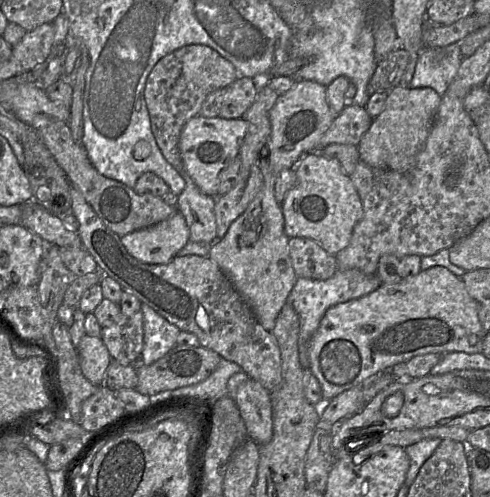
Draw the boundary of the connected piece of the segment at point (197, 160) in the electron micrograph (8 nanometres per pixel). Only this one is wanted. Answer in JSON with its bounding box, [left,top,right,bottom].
[179,115,248,197]

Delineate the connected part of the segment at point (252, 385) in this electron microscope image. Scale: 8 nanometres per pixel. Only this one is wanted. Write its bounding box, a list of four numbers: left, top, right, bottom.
[234,378,273,445]

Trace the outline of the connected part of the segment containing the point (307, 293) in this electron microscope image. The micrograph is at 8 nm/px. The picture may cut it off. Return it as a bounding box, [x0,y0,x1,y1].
[287,269,382,369]

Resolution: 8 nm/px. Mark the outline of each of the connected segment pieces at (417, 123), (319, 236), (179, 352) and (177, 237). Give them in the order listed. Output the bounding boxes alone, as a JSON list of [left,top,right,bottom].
[[359,86,442,172],[281,152,364,255],[136,345,221,396],[121,211,189,264]]

